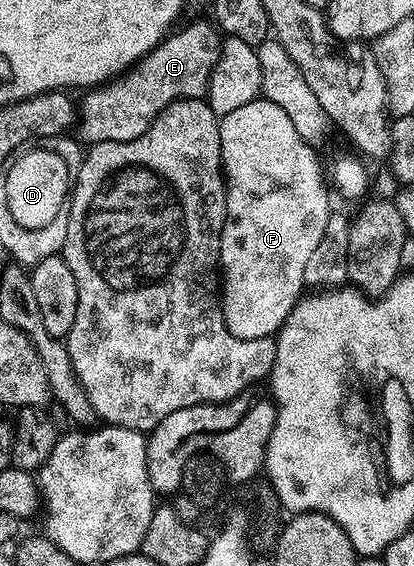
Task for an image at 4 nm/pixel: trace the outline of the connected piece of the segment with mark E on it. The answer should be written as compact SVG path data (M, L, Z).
M211 22L192 23L189 27L173 30L153 51L146 54L132 64L123 75L89 90L84 100L78 103L78 139L81 144L91 145L105 143L106 141L134 141L134 137L142 137L146 129L159 115L164 112L171 103L179 99L204 99L208 93L208 82L212 76L212 70L216 68L216 62L220 56L222 35Z

